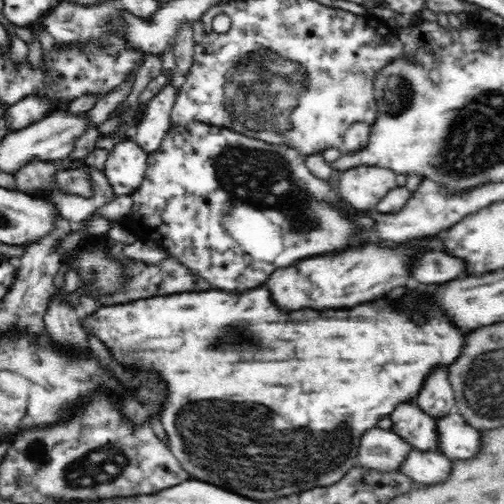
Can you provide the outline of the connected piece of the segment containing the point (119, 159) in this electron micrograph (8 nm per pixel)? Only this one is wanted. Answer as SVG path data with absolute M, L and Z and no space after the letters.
M133 138L118 141L109 150L103 173L116 196L132 195L140 186L147 167L148 153Z

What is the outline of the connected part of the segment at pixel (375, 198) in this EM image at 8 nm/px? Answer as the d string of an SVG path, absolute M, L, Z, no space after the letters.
M374 164L352 166L338 173L338 192L350 208L366 213L368 208L374 209L383 195L398 186L396 175L392 169Z

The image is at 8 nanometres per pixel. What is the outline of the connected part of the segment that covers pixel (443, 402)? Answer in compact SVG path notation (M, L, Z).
M436 366L418 392L418 406L424 413L437 419L454 412L455 396L448 382L448 368Z

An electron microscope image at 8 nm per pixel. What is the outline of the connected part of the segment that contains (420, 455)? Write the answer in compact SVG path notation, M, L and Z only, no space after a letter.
M412 447L401 464L400 472L410 476L414 482L434 484L446 478L446 470L450 470L450 460L438 450L420 451Z

